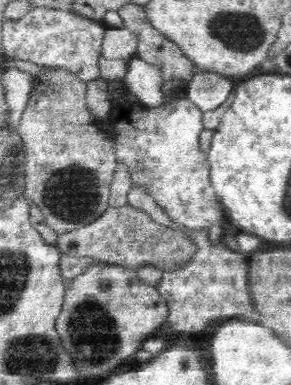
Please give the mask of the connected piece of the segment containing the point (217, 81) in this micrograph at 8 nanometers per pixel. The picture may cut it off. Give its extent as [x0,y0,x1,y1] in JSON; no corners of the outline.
[183,71,233,111]

